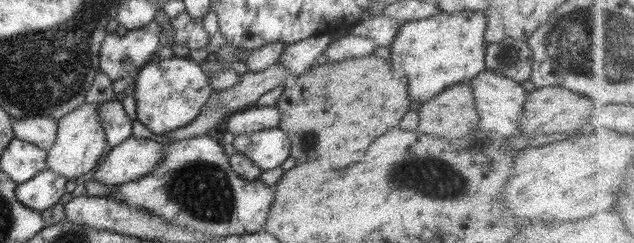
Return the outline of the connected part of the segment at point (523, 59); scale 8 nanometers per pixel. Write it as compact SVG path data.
M506 38L499 43L486 45L484 62L487 70L522 84L530 79L531 54L531 48L526 42Z

